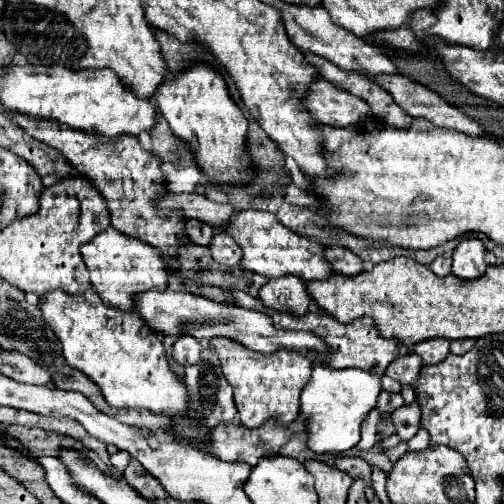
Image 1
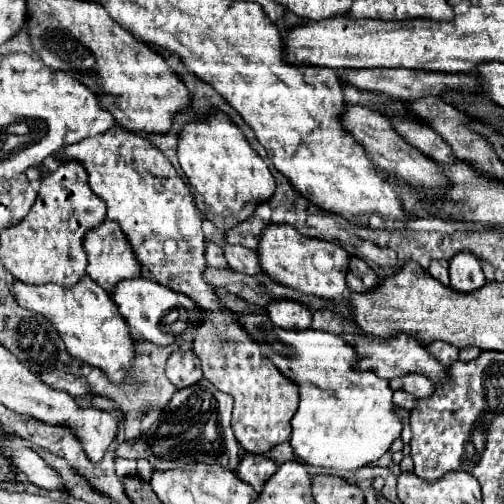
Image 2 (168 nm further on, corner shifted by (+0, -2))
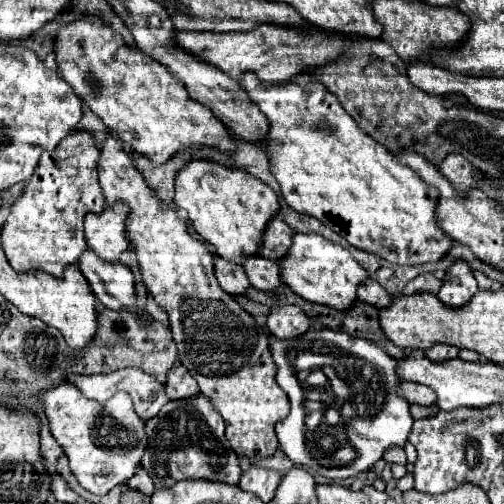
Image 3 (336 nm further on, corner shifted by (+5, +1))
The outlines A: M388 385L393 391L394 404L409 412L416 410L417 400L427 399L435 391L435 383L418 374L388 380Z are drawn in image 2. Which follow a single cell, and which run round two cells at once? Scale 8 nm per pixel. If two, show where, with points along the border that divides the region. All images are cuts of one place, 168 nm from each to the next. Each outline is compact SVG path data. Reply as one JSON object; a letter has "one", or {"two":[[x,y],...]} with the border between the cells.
{"A":{"two":[[393,392],[398,389],[405,390],[417,399]]}}

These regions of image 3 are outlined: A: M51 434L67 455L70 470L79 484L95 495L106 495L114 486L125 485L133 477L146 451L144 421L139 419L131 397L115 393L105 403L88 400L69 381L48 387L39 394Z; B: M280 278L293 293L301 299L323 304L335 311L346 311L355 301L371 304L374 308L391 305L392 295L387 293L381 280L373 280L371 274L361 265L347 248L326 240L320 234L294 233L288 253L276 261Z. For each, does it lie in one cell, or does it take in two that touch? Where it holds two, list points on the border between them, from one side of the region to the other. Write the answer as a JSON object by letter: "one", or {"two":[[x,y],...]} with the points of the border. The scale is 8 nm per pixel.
{"A":"one","B":{"two":[[371,277],[364,280],[356,288],[355,295],[358,300]]}}

